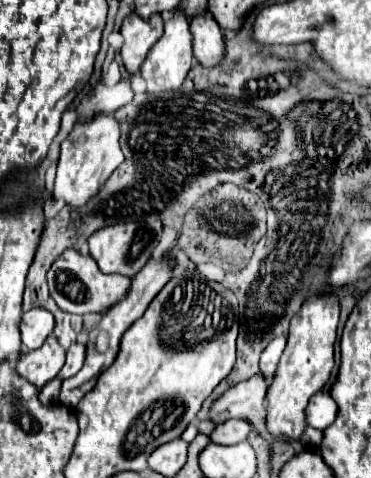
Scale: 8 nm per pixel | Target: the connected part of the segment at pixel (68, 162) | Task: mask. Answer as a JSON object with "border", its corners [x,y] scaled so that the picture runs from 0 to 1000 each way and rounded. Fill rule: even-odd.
{"border":[[[264,238],[237,255],[205,255],[199,272],[167,297],[167,318],[151,356],[151,381],[140,397],[146,418],[173,418],[183,431],[226,431],[264,406],[291,368],[329,343],[334,322],[318,301],[323,268],[302,238]]]}

